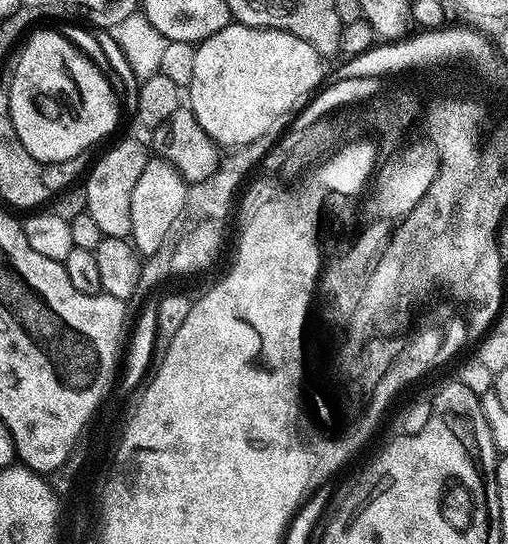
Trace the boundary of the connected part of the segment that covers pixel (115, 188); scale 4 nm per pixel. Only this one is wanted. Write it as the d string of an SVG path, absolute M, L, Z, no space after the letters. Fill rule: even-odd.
M121 141L113 145L101 158L92 162L83 188L87 191L87 207L85 212L95 219L102 237L128 238L131 231L131 194L135 192L135 183L139 175L143 175L143 167L151 159L148 153L137 141Z

